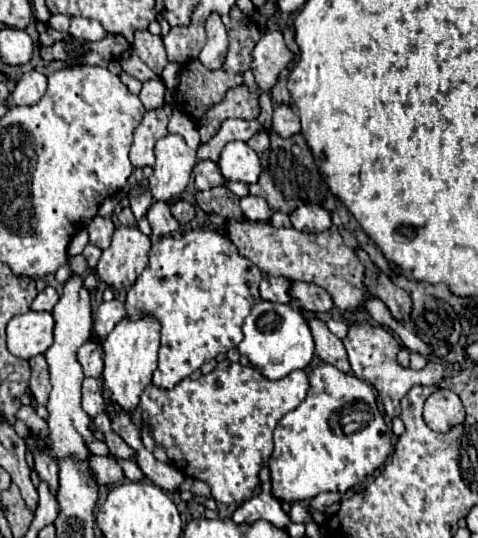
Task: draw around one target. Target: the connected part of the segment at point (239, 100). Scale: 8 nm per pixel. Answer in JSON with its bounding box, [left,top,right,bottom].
[198,85,260,143]

